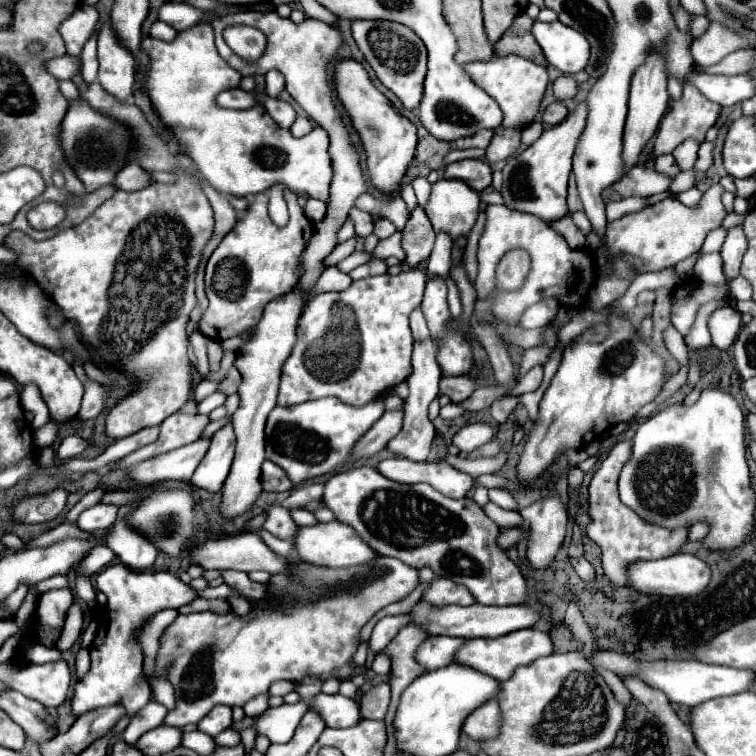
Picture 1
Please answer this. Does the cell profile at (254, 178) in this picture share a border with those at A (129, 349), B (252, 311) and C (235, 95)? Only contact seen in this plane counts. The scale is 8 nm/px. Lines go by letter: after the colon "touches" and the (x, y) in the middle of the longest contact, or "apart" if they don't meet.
A: touches (191, 160)
B: touches (258, 193)
C: touches (232, 108)

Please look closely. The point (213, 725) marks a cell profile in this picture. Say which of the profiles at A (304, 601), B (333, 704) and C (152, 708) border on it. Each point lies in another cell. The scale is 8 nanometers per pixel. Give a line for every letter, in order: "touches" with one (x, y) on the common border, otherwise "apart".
A: touches (213, 707)
B: apart
C: apart

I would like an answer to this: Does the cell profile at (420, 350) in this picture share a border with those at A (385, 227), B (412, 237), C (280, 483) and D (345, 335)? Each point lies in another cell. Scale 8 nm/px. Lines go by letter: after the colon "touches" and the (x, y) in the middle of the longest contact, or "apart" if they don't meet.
A: apart
B: apart
C: apart
D: touches (410, 362)

